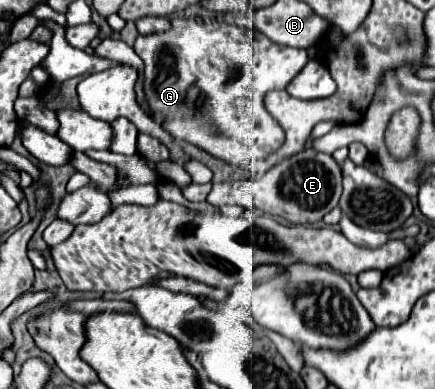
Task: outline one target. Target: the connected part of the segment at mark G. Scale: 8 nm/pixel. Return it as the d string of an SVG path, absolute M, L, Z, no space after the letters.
M187 18L171 20L173 28L161 34L137 36L133 50L145 64L143 94L153 116L159 116L163 130L173 138L199 146L211 156L233 164L245 166L257 160L265 160L285 142L283 128L265 108L265 94L271 90L285 90L291 80L309 62L307 52L299 48L287 48L271 42L257 30L243 30L227 24L199 24Z

